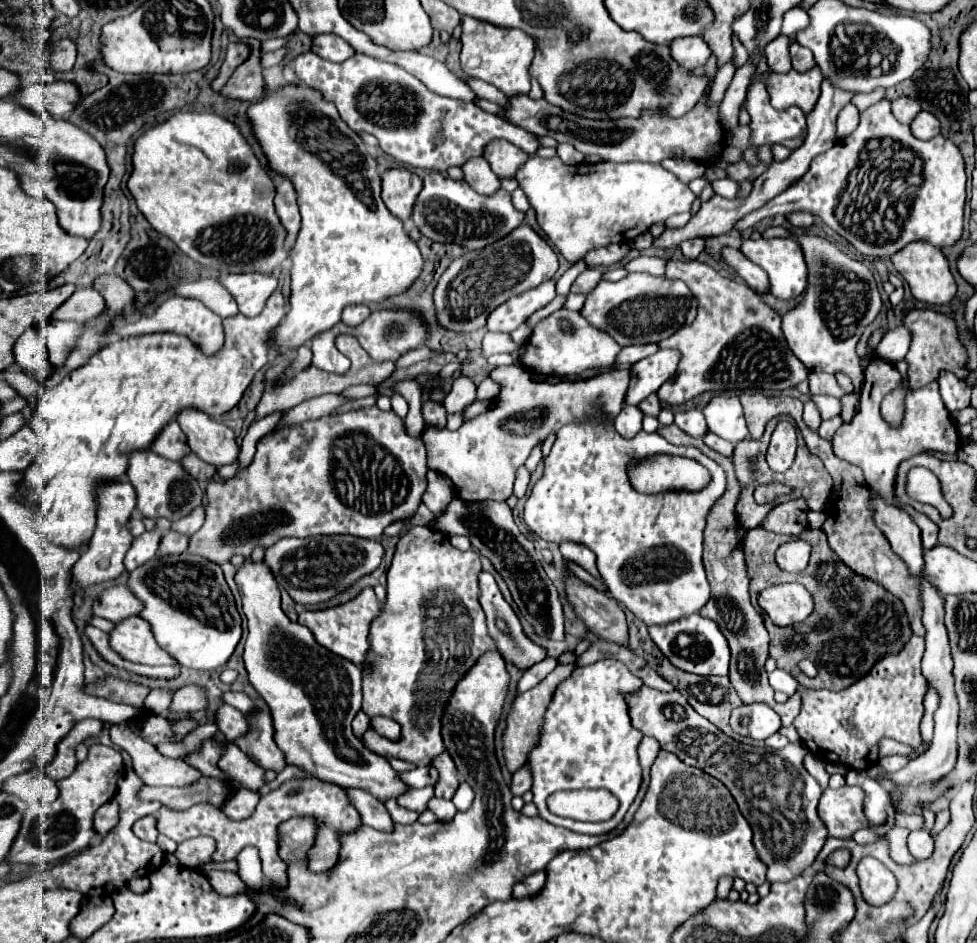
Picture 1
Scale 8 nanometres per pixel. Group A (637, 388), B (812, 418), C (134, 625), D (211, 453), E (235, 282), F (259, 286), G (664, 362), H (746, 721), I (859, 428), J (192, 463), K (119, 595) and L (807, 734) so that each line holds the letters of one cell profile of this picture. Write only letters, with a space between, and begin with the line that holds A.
A G
B
C
D
E F
H
I
J
K
L

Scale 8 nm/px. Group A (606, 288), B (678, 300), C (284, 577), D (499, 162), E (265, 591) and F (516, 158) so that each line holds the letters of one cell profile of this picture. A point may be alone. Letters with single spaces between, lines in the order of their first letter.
A B
C
D F
E

